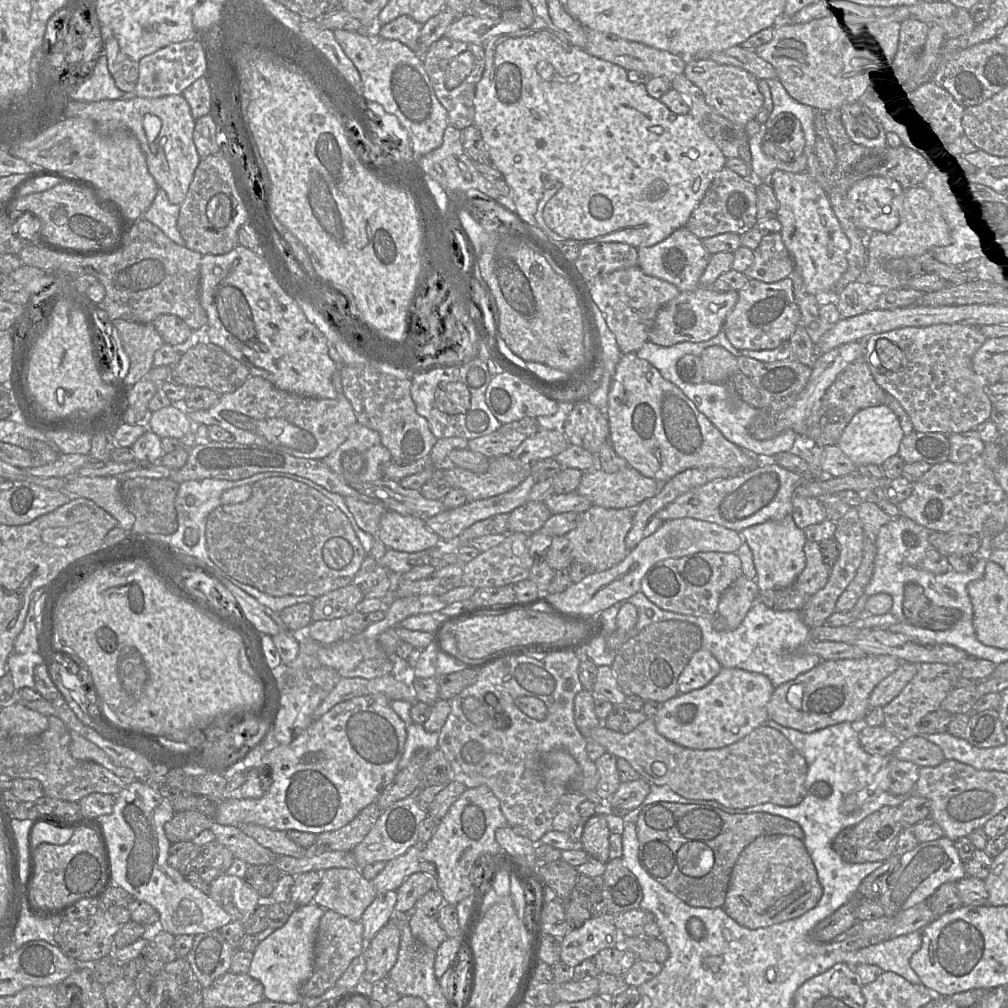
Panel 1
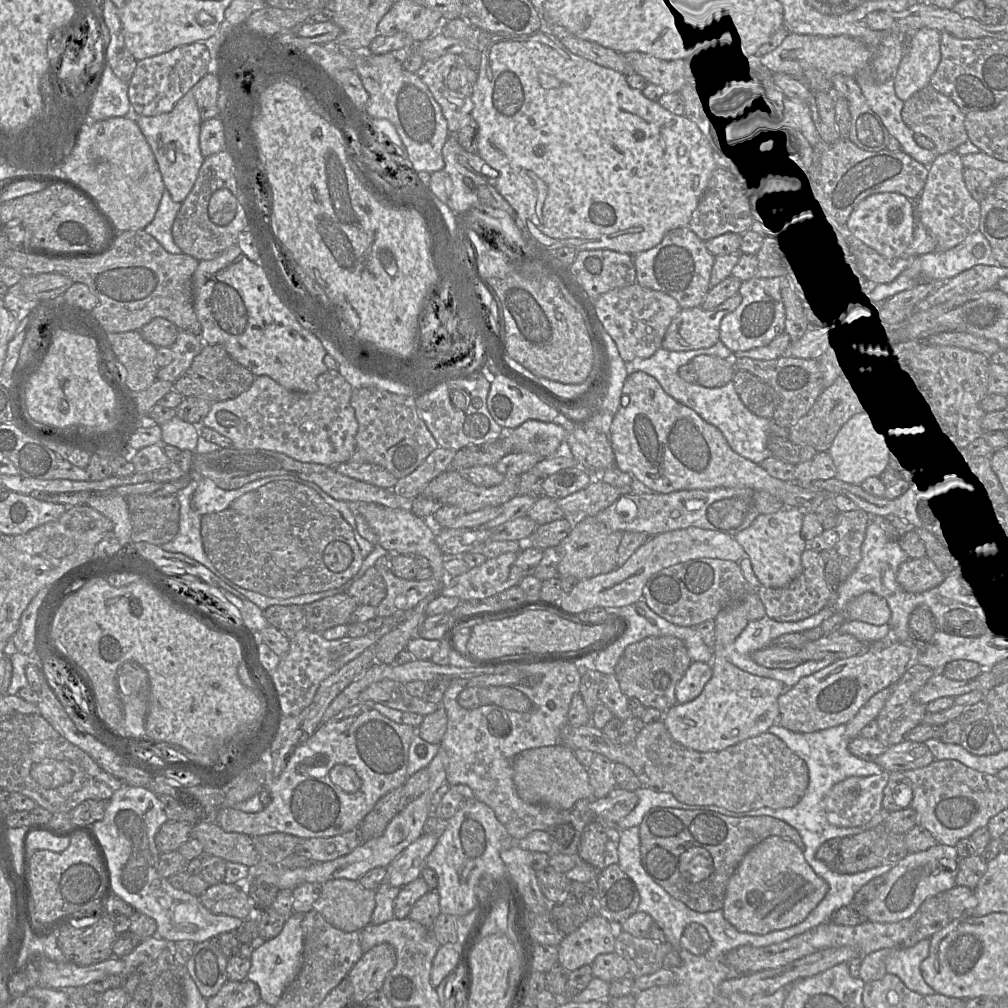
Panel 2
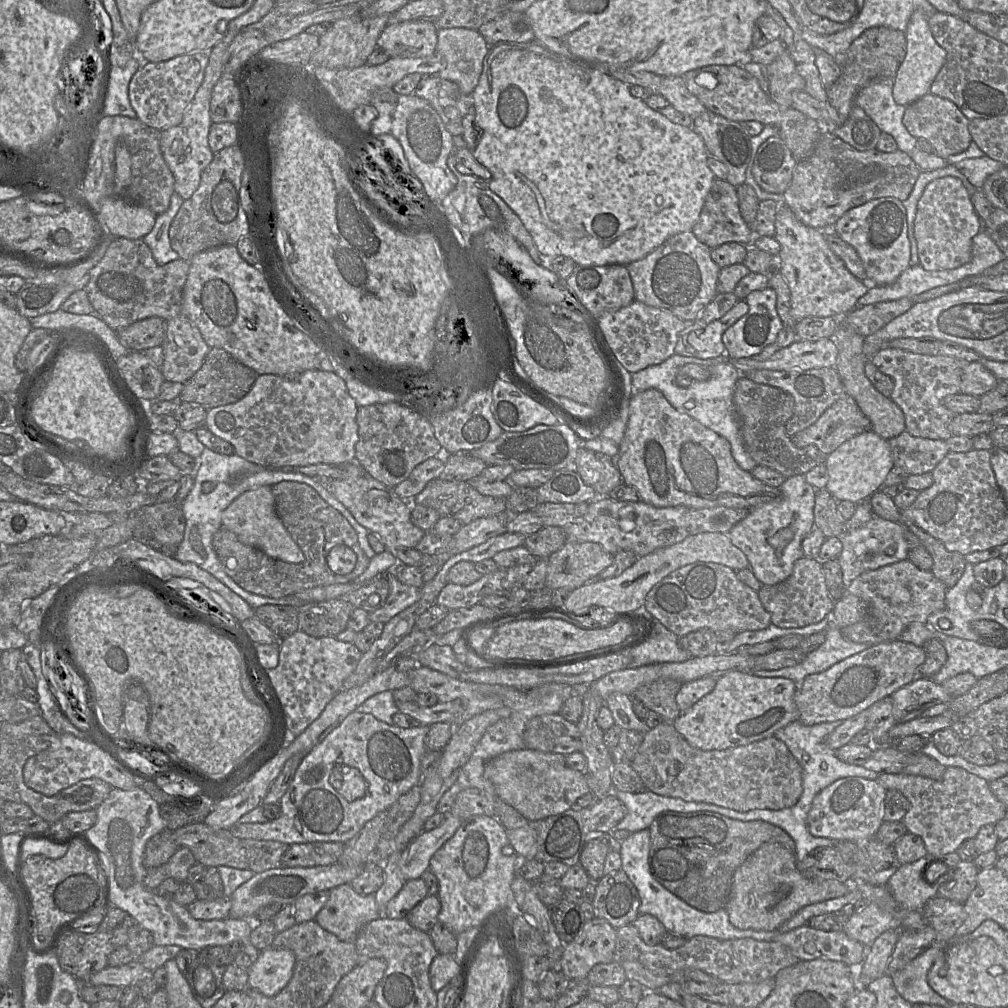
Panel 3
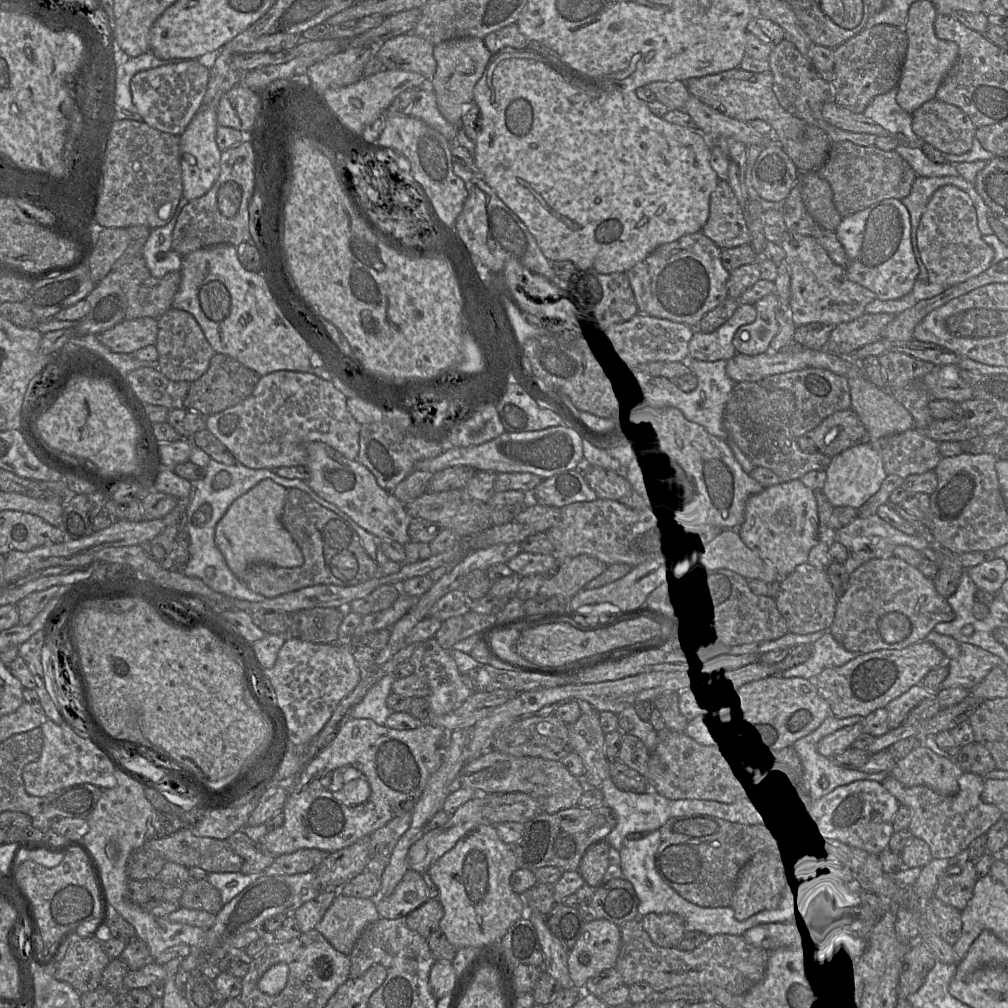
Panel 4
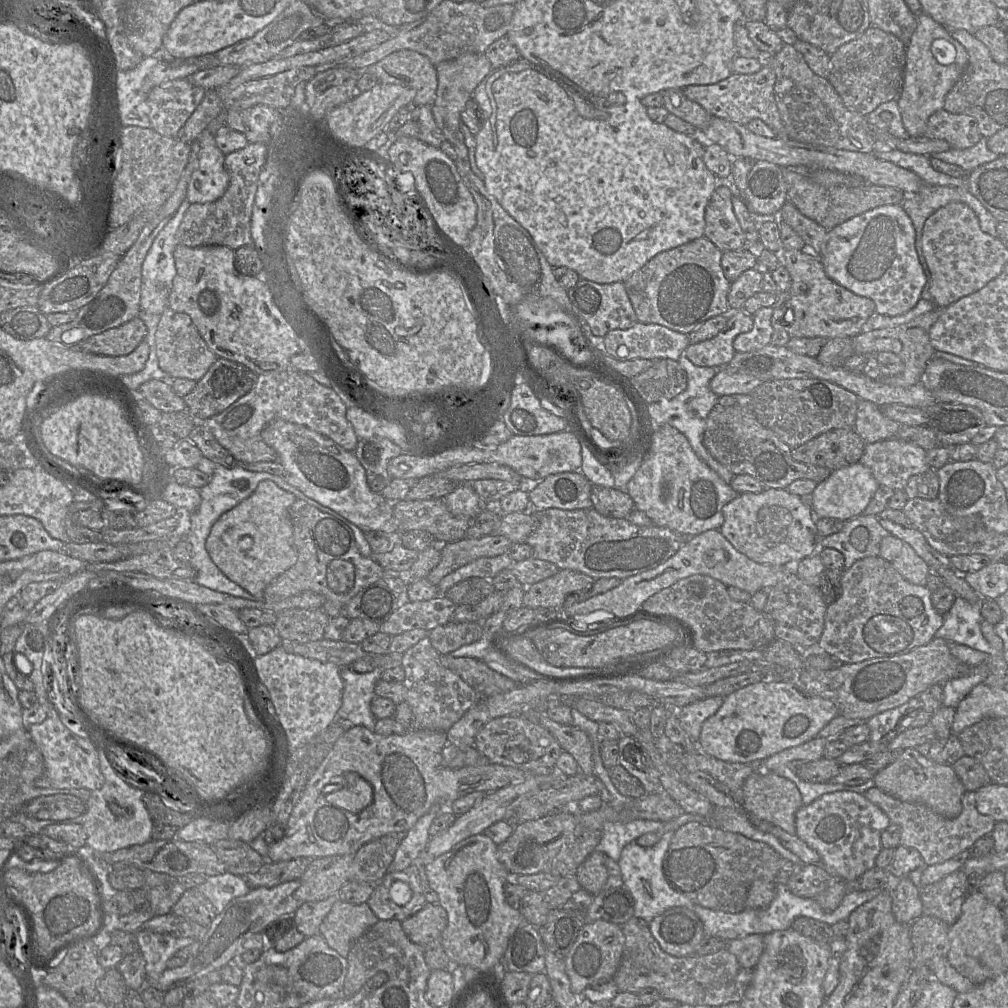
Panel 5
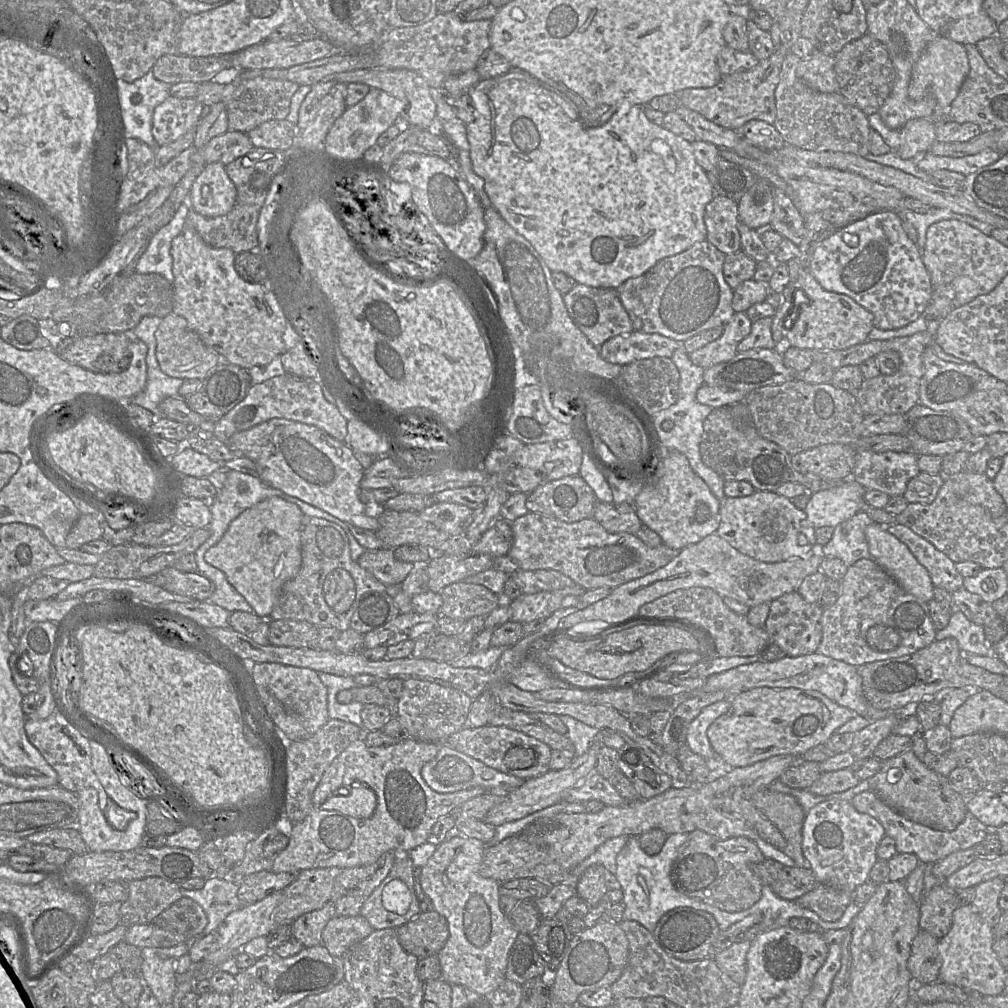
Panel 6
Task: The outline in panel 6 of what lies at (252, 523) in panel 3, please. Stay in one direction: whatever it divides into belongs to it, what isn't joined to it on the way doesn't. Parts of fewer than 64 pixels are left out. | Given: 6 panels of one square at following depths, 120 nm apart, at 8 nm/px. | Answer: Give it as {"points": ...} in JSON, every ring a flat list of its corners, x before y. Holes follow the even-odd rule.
{"points":[[276,496,265,498,239,514,219,542,205,554,206,562,225,574,228,582,262,619,269,620,282,586,300,571,303,515,294,503]]}

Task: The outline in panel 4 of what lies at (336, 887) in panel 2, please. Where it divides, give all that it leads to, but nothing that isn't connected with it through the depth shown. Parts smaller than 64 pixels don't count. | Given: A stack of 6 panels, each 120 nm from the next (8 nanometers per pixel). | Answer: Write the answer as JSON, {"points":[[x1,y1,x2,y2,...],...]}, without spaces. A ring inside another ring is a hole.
{"points":[[337,893,333,903,316,925,328,942,339,952,350,956,363,930,380,919,375,899,363,899]]}

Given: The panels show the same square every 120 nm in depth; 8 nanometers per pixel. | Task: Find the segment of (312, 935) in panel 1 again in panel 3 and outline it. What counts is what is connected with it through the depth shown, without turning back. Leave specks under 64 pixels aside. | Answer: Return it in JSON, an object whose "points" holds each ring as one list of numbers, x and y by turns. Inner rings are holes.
{"points":[[267,947,248,969,248,988,267,997,277,995,290,981,294,972,295,954,287,948]]}

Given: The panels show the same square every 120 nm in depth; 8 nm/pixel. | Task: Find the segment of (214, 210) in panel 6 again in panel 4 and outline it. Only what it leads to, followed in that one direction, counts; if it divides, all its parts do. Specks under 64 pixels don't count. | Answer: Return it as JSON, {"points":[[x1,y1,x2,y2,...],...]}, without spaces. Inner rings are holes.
{"points":[[201,107,179,136,183,197,189,202,205,195,219,177,221,151,216,143,217,126,216,109]]}

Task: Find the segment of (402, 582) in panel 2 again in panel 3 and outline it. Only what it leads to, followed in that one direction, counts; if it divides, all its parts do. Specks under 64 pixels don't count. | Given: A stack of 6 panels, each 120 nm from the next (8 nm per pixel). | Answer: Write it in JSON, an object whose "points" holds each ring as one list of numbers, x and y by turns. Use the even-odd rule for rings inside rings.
{"points":[[386,572,385,574,389,583,389,595,381,608,369,613,370,622,385,624,421,597,421,588,401,583,395,572]]}

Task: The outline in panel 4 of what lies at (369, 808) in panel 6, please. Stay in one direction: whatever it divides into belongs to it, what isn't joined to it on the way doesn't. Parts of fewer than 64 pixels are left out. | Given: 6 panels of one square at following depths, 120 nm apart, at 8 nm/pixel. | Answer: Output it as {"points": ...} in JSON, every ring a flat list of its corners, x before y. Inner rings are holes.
{"points":[[355,768,349,769,350,771,348,772,344,770,346,775,346,777,344,777,345,781,343,778,343,773,339,774,339,781,333,782,332,779,332,782,329,784,329,790,333,792,333,795,337,800,341,801,348,807,354,807,368,800,371,794,371,788,369,782,360,771]]}

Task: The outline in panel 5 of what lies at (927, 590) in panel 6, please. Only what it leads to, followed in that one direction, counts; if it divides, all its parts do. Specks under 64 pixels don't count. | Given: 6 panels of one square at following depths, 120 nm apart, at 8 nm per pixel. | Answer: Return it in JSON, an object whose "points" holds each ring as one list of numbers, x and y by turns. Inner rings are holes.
{"points":[[888,535,881,540,879,556,887,560,910,583,927,585,928,564,905,541]]}

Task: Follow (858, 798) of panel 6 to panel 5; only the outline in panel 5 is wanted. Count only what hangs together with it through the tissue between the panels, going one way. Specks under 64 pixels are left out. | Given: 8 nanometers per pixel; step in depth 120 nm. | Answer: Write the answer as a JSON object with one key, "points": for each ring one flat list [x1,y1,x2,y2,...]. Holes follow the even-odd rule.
{"points":[[875,786,863,795,888,816,890,823,901,828,900,845,917,849,926,866,942,863,968,850,979,838,991,835,996,823,992,817,977,811,976,793,973,791,964,792,962,811,954,819,944,818,924,804,901,801]]}

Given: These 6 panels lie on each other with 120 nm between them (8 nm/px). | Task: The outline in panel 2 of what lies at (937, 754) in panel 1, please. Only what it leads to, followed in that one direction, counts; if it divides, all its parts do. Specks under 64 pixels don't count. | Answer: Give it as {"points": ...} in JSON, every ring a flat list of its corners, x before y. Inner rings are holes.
{"points":[[904,739,902,742,891,745,874,759,883,771,908,771,923,768,934,761,934,757,922,742,913,742]]}

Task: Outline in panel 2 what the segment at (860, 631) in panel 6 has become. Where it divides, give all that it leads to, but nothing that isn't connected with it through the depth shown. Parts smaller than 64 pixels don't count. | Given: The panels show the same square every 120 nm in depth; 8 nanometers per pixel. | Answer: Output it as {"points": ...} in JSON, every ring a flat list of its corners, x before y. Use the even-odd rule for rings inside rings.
{"points":[[928,556,907,560,899,566,897,572,898,583,909,593,927,591,940,585,947,578,947,574]]}

